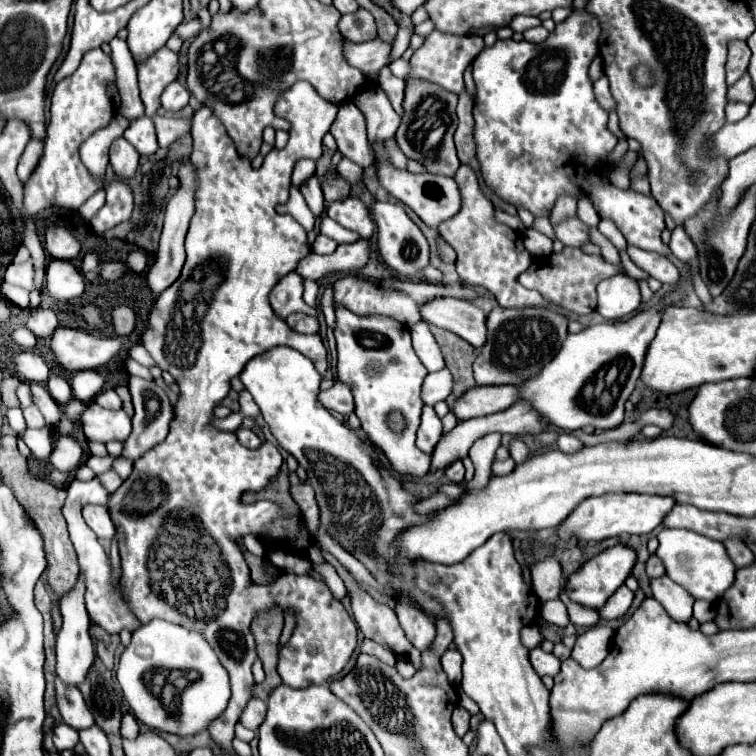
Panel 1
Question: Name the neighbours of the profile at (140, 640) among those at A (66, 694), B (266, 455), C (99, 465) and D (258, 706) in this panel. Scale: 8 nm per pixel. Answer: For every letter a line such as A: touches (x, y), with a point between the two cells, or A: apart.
A: apart
B: touches (213, 651)
C: apart
D: apart

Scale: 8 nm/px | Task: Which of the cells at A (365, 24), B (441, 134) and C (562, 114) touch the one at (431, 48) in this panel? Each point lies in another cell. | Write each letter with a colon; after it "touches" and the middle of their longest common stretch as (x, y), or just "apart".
A: apart
B: touches (435, 83)
C: touches (476, 55)

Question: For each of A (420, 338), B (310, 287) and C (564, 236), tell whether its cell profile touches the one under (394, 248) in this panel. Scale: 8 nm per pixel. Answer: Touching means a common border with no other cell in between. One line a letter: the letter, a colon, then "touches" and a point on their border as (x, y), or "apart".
A: apart
B: apart
C: apart

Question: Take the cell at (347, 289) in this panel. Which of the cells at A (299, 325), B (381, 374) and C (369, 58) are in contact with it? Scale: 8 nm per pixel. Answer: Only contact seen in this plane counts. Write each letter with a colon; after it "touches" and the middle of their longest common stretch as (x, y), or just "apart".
A: apart
B: touches (372, 314)
C: apart

